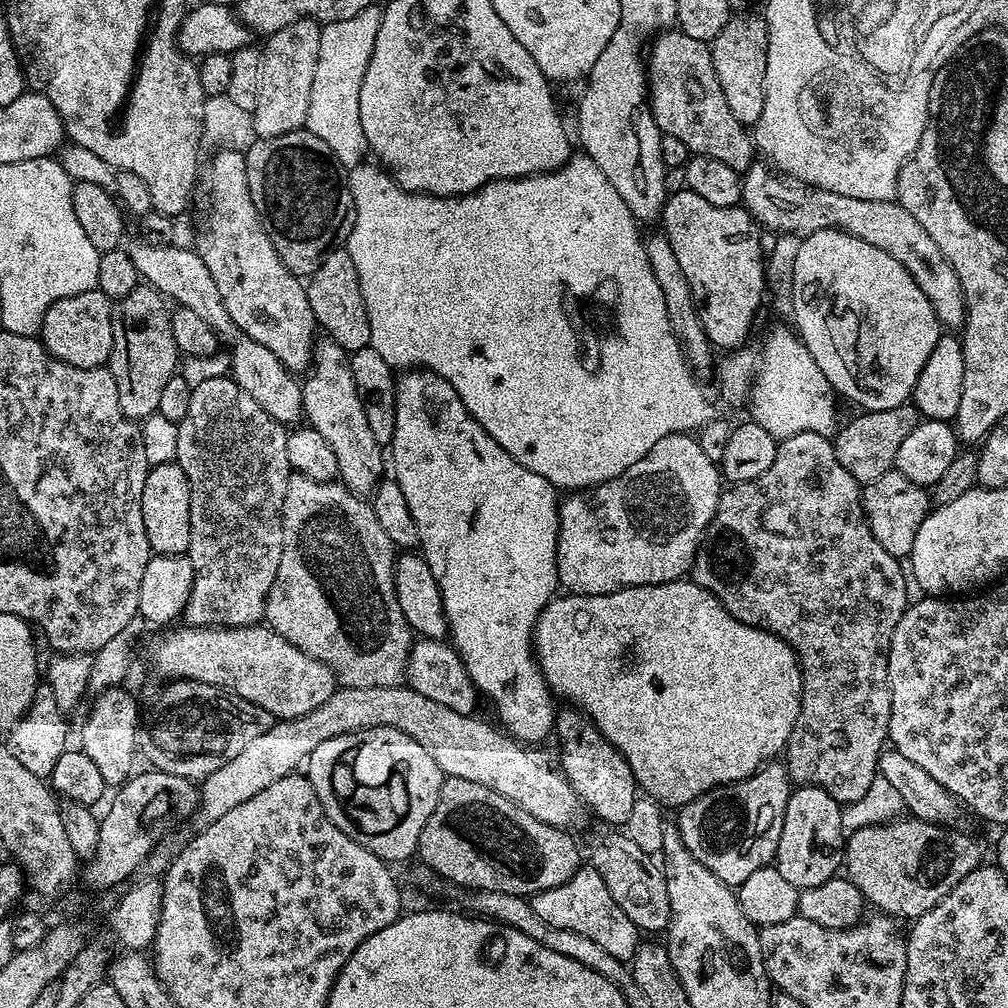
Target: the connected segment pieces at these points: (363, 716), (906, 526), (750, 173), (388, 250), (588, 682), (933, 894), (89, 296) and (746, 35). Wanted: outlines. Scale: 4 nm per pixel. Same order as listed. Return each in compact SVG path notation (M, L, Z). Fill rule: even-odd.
M399 684L370 686L369 688L337 687L335 694L326 702L322 702L322 706L318 706L318 710L310 710L310 714L299 716L293 720L276 720L272 728L266 730L266 734L254 738L235 758L230 758L230 762L226 762L226 766L218 766L218 770L214 770L214 774L205 776L199 785L200 807L196 809L194 819L200 826L212 824L218 818L222 818L222 814L234 810L234 806L242 806L242 802L254 798L254 794L266 790L266 786L271 786L273 782L278 782L278 778L293 775L299 769L296 767L299 764L301 767L313 750L322 746L322 742L326 742L326 738L334 738L347 732L357 732L363 728L393 728L414 738L414 742L418 742L418 746L422 746L422 750L426 750L426 754L430 754L430 758L434 758L434 762L438 762L440 771L444 773L445 777L453 776L454 778L466 778L466 782L478 782L478 786L486 786L490 790L510 798L510 802L520 804L522 810L526 810L526 814L534 814L534 818L555 828L571 829L571 824L579 818L580 812L582 813L582 805L576 796L576 791L568 785L567 778L555 767L547 768L532 753L535 751L529 750L519 741L513 740L499 727L491 728L486 721L479 720L478 717L479 715L476 714L470 716L458 714L458 710L450 710L450 706L442 706L442 702L434 702L431 698L425 698L422 694L418 694L414 689Z
M891 470L882 474L876 481L865 483L862 488L862 499L864 517L868 519L874 538L882 542L882 550L897 558L911 557L918 526L922 526L930 511L929 489L923 484L910 482L910 478Z
M754 162L742 174L741 197L743 207L747 208L757 225L766 227L772 234L791 234L798 237L806 237L812 232L837 228L840 232L854 234L854 238L862 238L864 242L870 242L870 246L878 246L878 250L886 250L890 258L894 258L914 278L916 285L922 290L927 307L936 315L940 324L945 324L945 329L960 330L964 327L966 318L966 302L962 294L962 282L958 282L958 274L954 274L954 266L946 262L942 250L938 250L934 238L922 230L922 225L910 210L906 210L896 200L867 200L866 198L846 198L846 194L834 194L830 190L811 188L809 184L802 183L792 176L785 176L783 172L777 172L767 162Z
M572 154L569 155L568 161L554 172L540 172L536 176L519 176L513 180L491 180L478 191L465 196L430 196L426 192L407 192L388 175L383 167L371 163L360 164L347 173L350 194L354 198L356 207L356 221L352 227L352 233L348 235L346 241L346 251L354 262L354 270L358 270L362 302L366 306L366 314L370 318L370 347L378 350L378 354L382 354L382 358L386 358L386 362L393 370L427 370L446 378L446 382L450 382L450 386L454 386L454 390L458 392L458 398L462 398L462 406L466 406L468 413L482 425L486 434L490 434L490 438L494 438L494 442L498 442L498 446L502 446L502 450L506 450L506 454L510 454L510 458L522 462L522 466L526 466L526 470L530 470L534 474L542 474L542 478L546 478L546 482L550 482L558 490L593 489L597 484L605 484L608 480L618 478L623 472L630 470L630 466L634 466L634 462L646 458L646 454L650 454L650 450L654 450L654 446L657 442L662 442L662 438L679 432L695 433L706 422L717 419L718 412L712 405L711 398L704 393L703 386L696 381L699 379L688 367L688 361L685 360L684 353L680 351L680 344L674 338L674 330L670 330L670 318L666 314L666 302L662 298L662 289L659 288L658 281L654 279L654 270L650 270L650 262L646 258L644 249L644 240L642 235L640 236L639 230L636 229L638 221L626 206L626 202L622 202L622 194L618 194L618 190L614 190L614 182L610 182L610 178L606 178L606 174L602 174L602 170L598 170L598 162L594 162L594 158L583 154L577 154L577 156Z
M691 578L646 586L630 586L597 596L557 595L544 607L538 618L536 629L532 631L532 647L548 687L559 699L561 696L571 707L580 708L585 712L589 720L598 726L601 734L630 762L630 770L637 785L643 791L645 788L648 791L645 793L651 799L664 806L688 804L711 788L744 780L753 776L761 766L775 761L779 757L776 755L779 752L781 755L787 749L788 739L800 713L802 674L796 651L782 638L746 622L738 622L738 618L734 618L734 614L727 612L722 602L714 598L714 594L710 594L710 590L698 586Z
M904 819L868 825L848 834L844 864L847 879L858 886L865 901L871 907L873 904L877 913L911 922L926 914L926 910L938 906L938 902L942 902L942 898L946 898L966 874L981 867L984 848L970 833L952 828L956 826Z
M93 290L62 298L46 310L42 318L39 339L52 356L79 368L99 368L107 365L112 355L112 306L105 292Z
M737 11L722 26L722 30L710 42L714 74L718 74L718 86L726 97L734 118L746 126L755 126L762 118L766 106L766 58L768 57L768 24L759 11Z

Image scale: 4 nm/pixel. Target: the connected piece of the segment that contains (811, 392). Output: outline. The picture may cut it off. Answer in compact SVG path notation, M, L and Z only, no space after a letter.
M785 324L774 325L764 340L764 349L759 349L758 367L750 393L751 419L762 426L762 430L775 436L777 441L803 432L828 436L837 427L838 397L832 391L826 374L818 370L818 362L810 358L810 350L806 350L800 337Z

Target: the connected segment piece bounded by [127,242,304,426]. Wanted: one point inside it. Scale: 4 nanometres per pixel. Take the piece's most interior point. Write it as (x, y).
(179, 274)

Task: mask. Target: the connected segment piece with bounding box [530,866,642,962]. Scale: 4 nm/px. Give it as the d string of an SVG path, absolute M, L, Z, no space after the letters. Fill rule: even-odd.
M581 866L562 886L554 886L550 890L537 892L530 900L534 914L546 922L546 926L558 926L558 930L576 930L578 934L586 934L593 942L598 942L606 954L614 954L614 958L628 962L636 953L636 947L642 943L639 928L626 918L622 906L614 902L610 890L606 890L606 882L602 882L602 874L591 866Z

